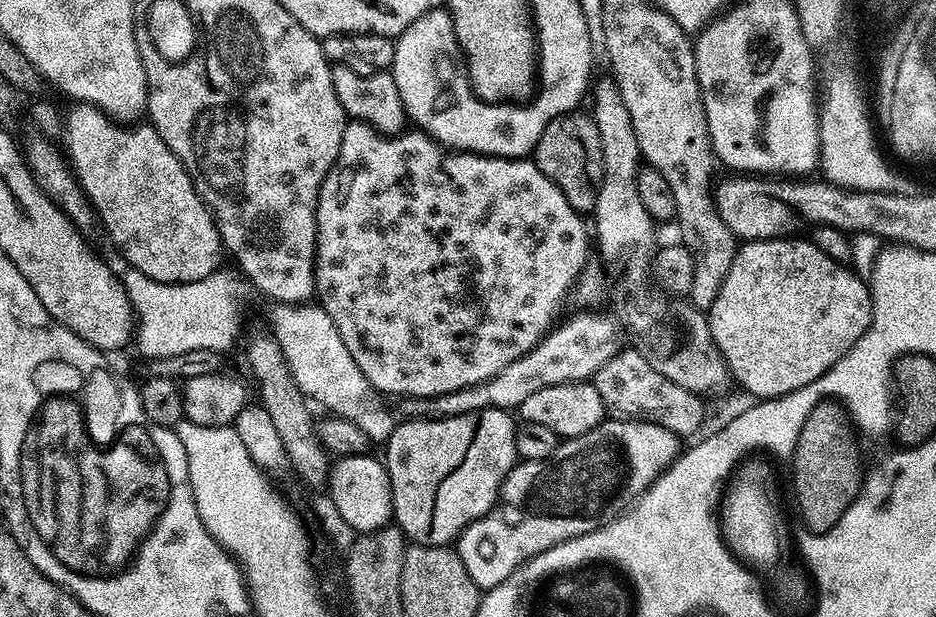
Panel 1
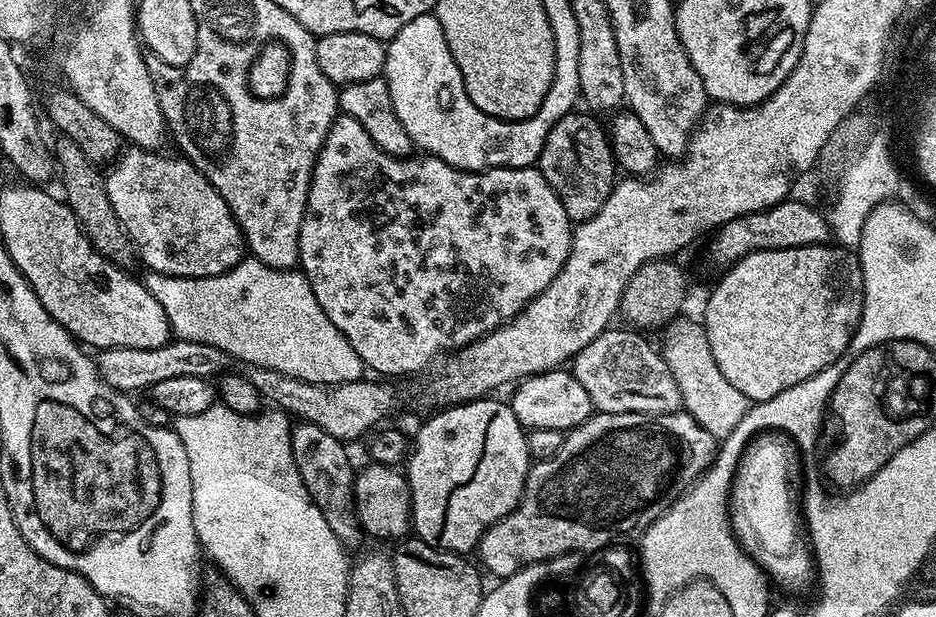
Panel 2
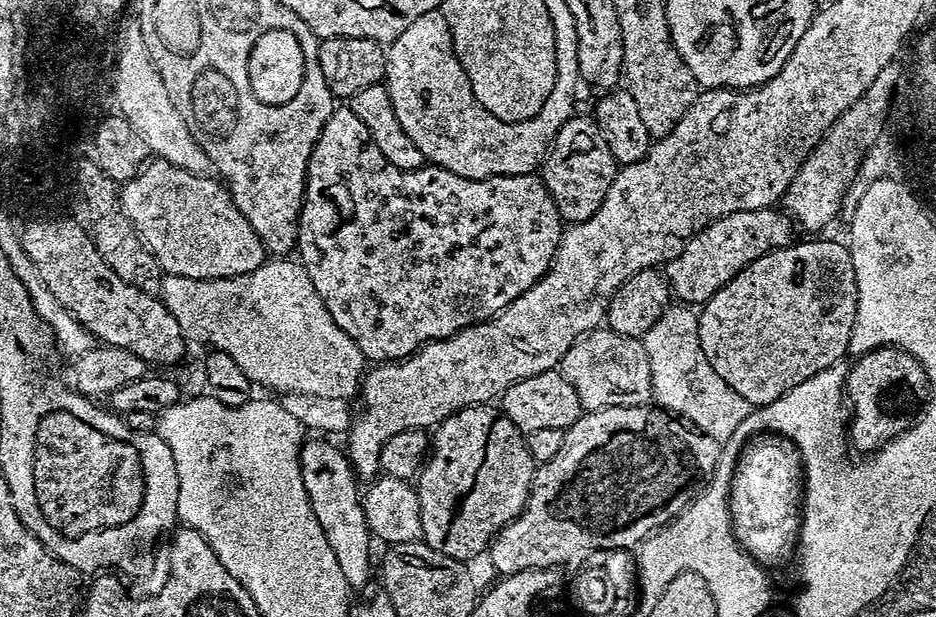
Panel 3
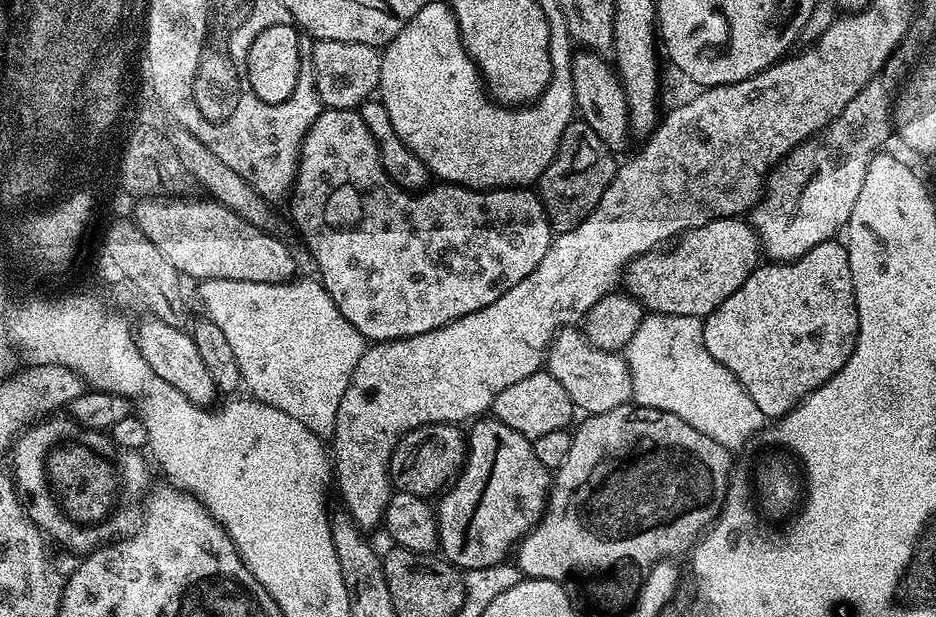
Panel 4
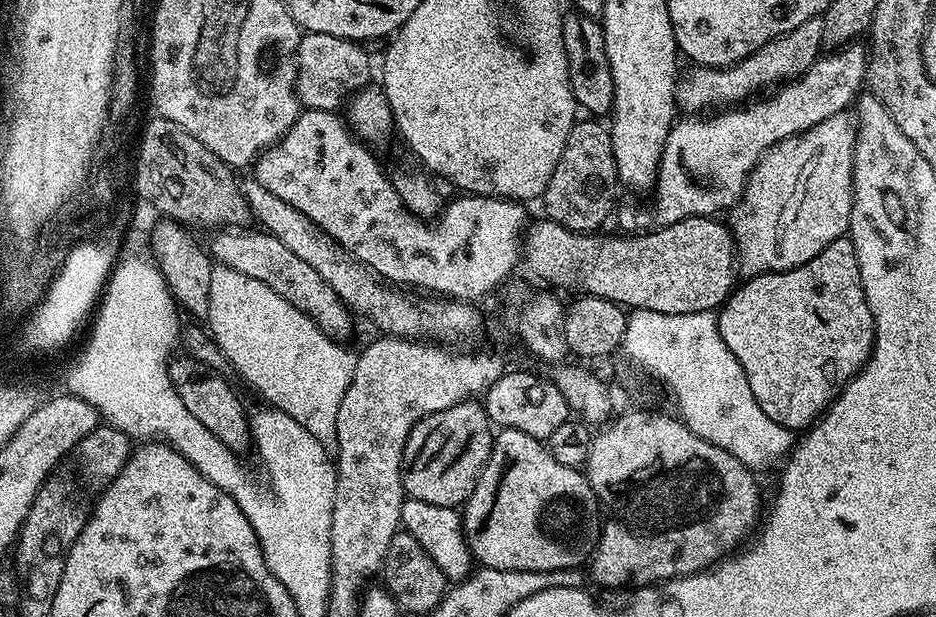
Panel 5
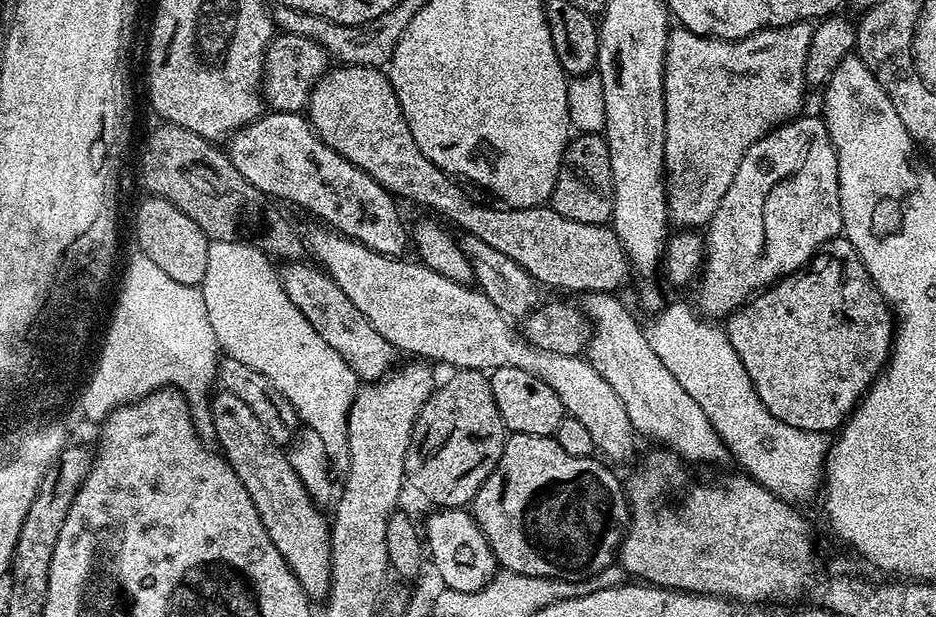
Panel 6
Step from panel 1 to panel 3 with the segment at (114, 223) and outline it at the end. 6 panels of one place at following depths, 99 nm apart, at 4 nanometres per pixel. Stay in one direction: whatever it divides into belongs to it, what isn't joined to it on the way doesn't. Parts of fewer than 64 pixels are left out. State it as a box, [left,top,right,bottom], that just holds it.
[118,159,265,280]

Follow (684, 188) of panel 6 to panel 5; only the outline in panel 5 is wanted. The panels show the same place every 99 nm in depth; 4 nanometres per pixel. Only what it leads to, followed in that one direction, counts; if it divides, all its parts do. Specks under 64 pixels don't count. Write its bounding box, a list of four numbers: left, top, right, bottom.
[676,16,824,114]

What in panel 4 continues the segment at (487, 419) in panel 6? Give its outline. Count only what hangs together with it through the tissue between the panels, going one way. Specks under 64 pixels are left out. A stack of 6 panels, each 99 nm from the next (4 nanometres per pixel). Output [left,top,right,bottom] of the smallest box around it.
[389,424,467,500]

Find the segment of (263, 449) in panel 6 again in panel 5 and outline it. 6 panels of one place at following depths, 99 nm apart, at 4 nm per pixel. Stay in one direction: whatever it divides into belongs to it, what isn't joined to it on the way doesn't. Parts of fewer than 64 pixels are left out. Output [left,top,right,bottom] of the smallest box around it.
[167,354,250,453]

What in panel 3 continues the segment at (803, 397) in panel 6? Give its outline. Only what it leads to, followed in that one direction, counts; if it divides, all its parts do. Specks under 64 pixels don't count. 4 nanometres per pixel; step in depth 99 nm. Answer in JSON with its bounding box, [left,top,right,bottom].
[698,239,858,406]

